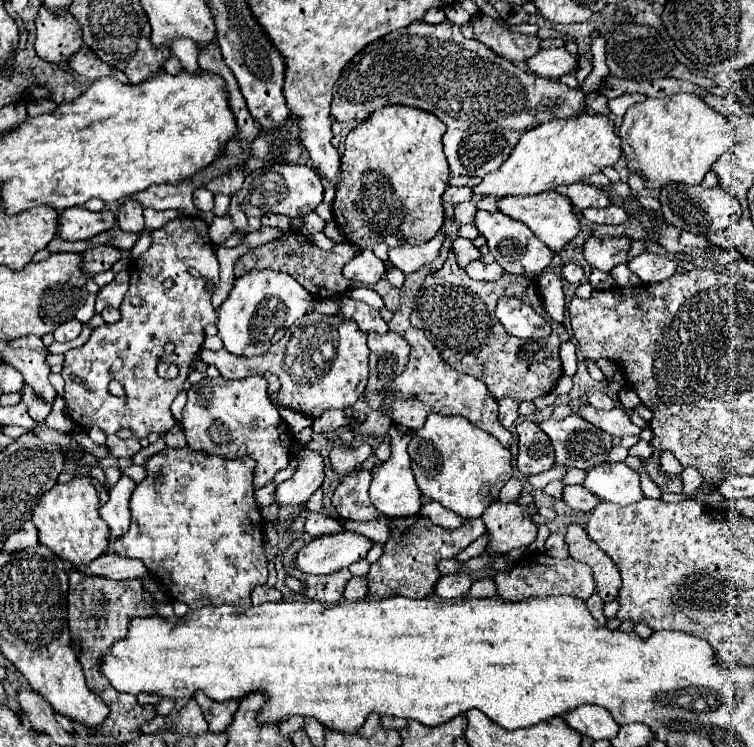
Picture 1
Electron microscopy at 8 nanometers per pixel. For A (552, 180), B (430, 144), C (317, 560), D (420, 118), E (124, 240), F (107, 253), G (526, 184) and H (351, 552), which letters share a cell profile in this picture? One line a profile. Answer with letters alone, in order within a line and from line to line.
A G
B D
C H
E
F

